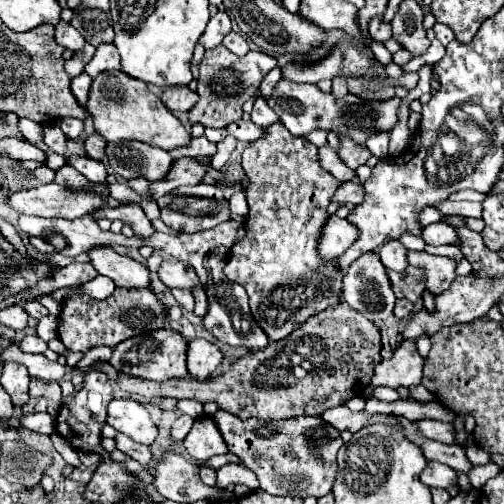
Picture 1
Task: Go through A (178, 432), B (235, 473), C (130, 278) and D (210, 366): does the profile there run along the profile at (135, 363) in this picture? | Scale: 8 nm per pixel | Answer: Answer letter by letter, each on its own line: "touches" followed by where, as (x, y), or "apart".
A: apart
B: apart
C: apart
D: touches (186, 359)

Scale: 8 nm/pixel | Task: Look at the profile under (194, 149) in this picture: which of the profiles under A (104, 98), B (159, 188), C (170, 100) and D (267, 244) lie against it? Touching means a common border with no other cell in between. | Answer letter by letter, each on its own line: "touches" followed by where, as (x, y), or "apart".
A: touches (182, 147)
B: touches (192, 156)
C: apart
D: apart

